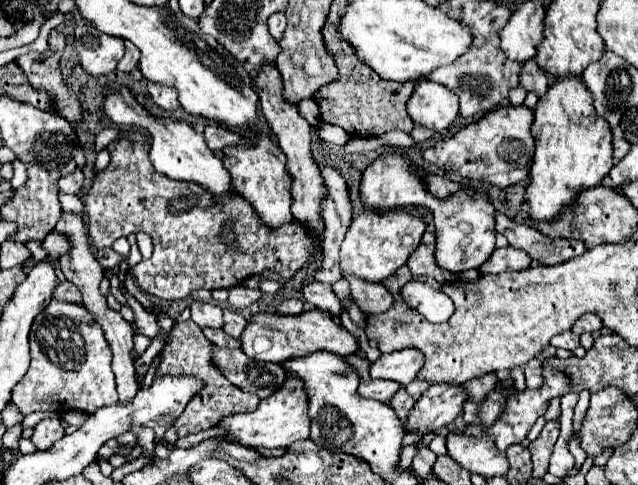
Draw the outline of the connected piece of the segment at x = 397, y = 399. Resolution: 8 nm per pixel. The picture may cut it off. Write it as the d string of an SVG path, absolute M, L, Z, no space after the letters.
M401 386L391 398L389 405L397 413L402 424L405 425L407 422L407 414L415 403L416 401L408 395L405 387Z

